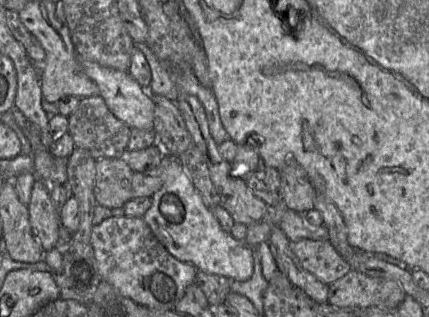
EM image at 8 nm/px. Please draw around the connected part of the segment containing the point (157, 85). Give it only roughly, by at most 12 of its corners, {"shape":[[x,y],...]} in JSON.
{"shape":[[136,44],[151,69],[151,95],[173,102],[180,92],[204,107],[217,145],[230,138],[212,90],[190,64],[165,64],[146,44]]}

